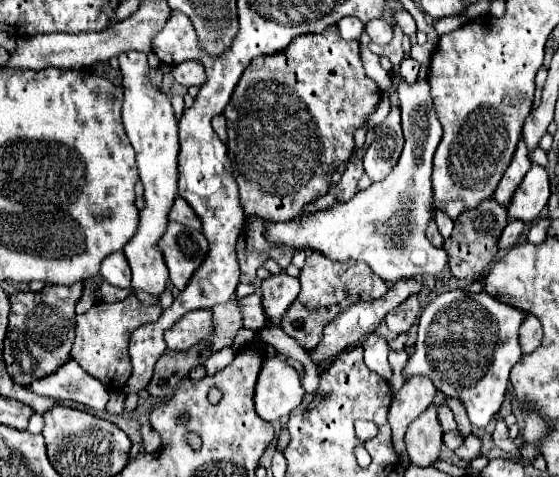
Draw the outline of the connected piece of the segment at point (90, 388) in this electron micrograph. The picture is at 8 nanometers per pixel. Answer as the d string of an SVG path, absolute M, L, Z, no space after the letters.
M74 359L62 365L56 373L36 379L30 387L38 395L48 395L58 401L76 401L90 409L104 409L108 403L108 389L88 375Z

